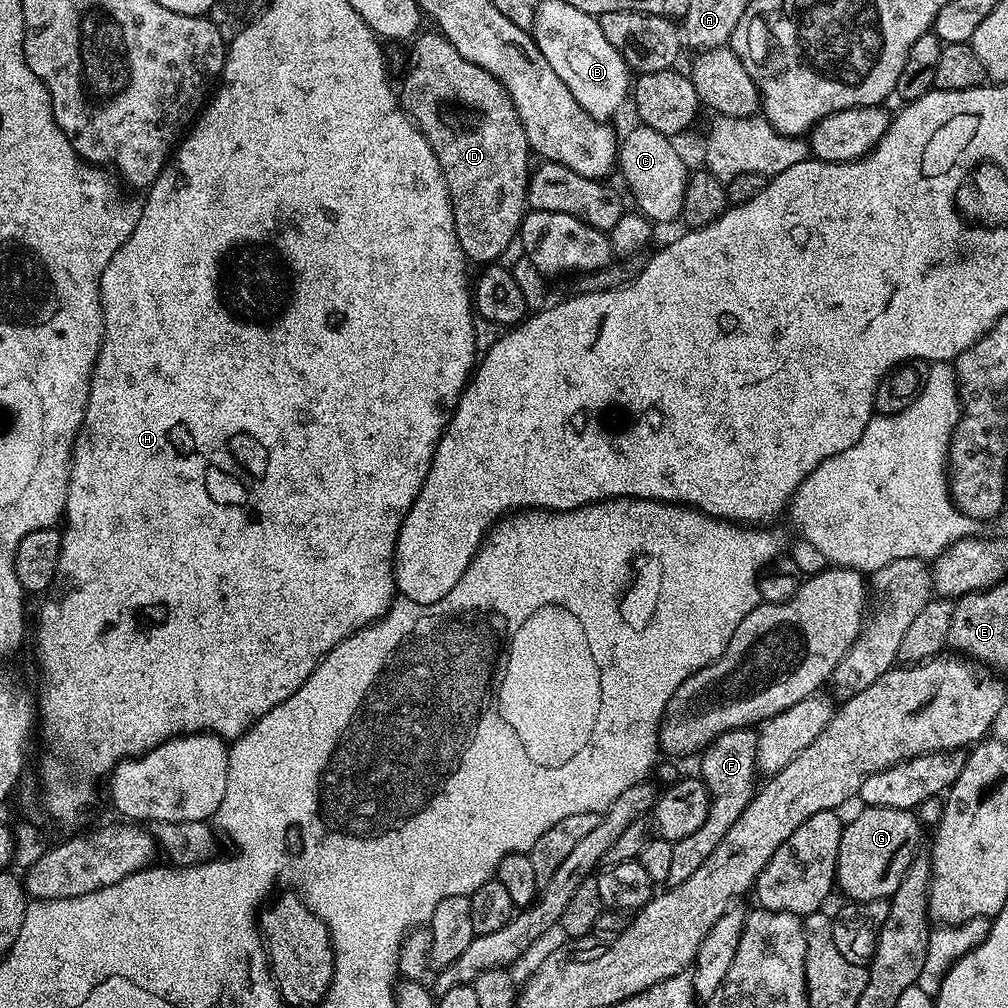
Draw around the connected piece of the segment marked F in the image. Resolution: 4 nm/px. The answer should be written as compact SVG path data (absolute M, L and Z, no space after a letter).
M735 728L710 742L704 749L700 760L699 779L704 781L708 787L708 793L712 796L710 810L706 814L706 822L694 834L687 838L675 841L672 849L672 861L670 865L670 878L666 881L667 887L682 886L686 878L691 878L694 873L702 867L702 862L714 854L714 849L722 838L726 838L726 833L730 831L730 826L738 822L738 814L746 810L746 806L751 802L753 796L758 791L758 753L760 750L760 737L752 728Z

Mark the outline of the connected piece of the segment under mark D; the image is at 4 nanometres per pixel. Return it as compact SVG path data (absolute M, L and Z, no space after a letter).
M421 31L415 37L412 60L416 65L409 70L408 77L404 80L404 89L401 87L398 95L404 111L411 116L413 124L430 142L438 158L438 166L442 166L452 203L458 242L465 257L473 265L483 266L499 261L500 255L514 244L520 223L529 211L528 139L514 110L514 102L510 102L500 81L495 80L486 70L474 66L474 62L466 62L466 58L462 58L462 54L458 54L458 50L454 50L451 42L441 36L439 31L431 31Z

